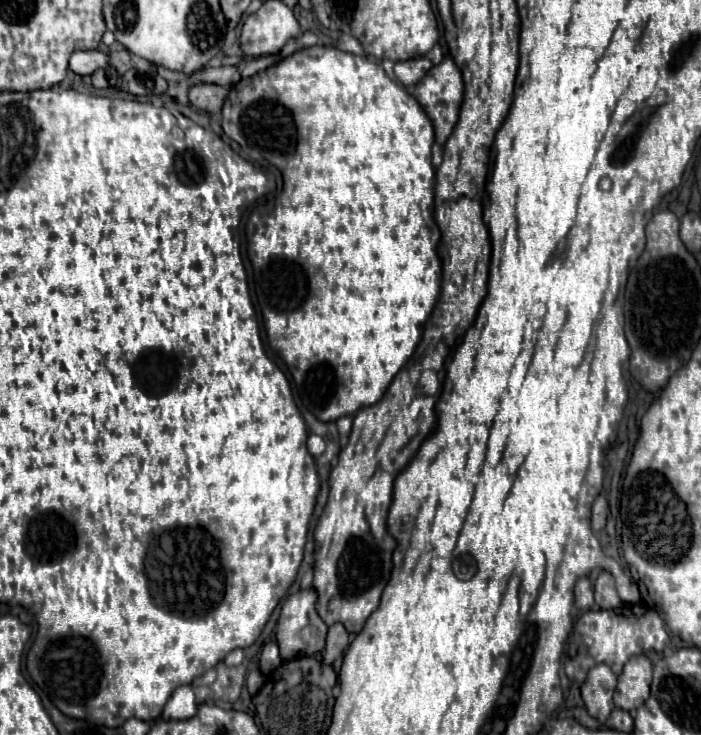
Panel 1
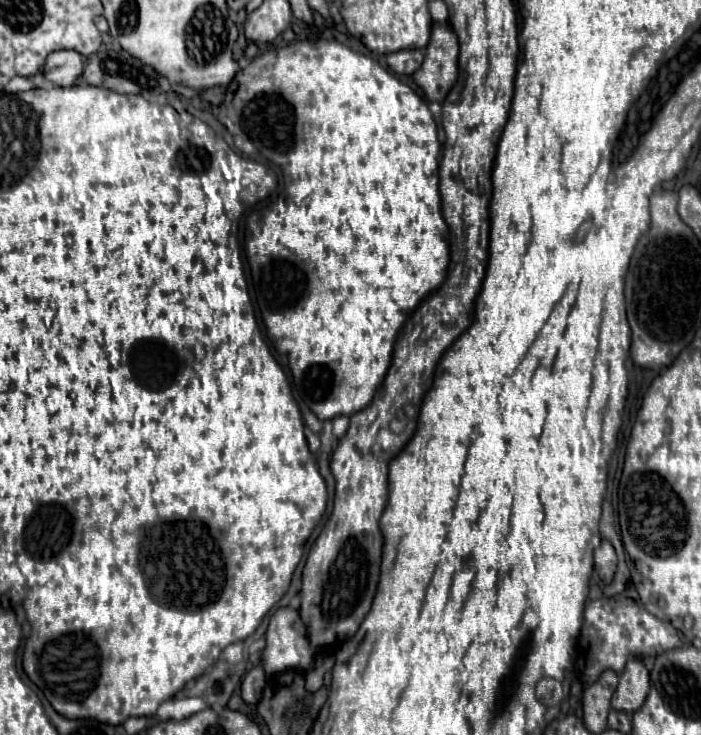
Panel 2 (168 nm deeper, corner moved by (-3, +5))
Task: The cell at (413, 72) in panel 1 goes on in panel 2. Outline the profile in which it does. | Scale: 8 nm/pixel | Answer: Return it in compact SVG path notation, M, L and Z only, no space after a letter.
M397 51L397 53L387 55L387 65L395 73L411 75L419 67L419 63L423 63L423 53L421 51Z

